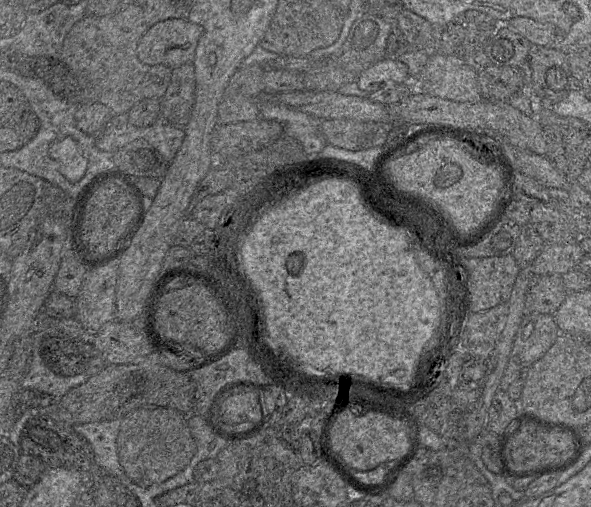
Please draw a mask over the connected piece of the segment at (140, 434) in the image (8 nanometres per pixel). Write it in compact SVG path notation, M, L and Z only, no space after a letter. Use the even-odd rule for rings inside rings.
M141 407L122 418L117 438L120 465L137 485L149 487L183 471L196 453L187 415L168 407Z

